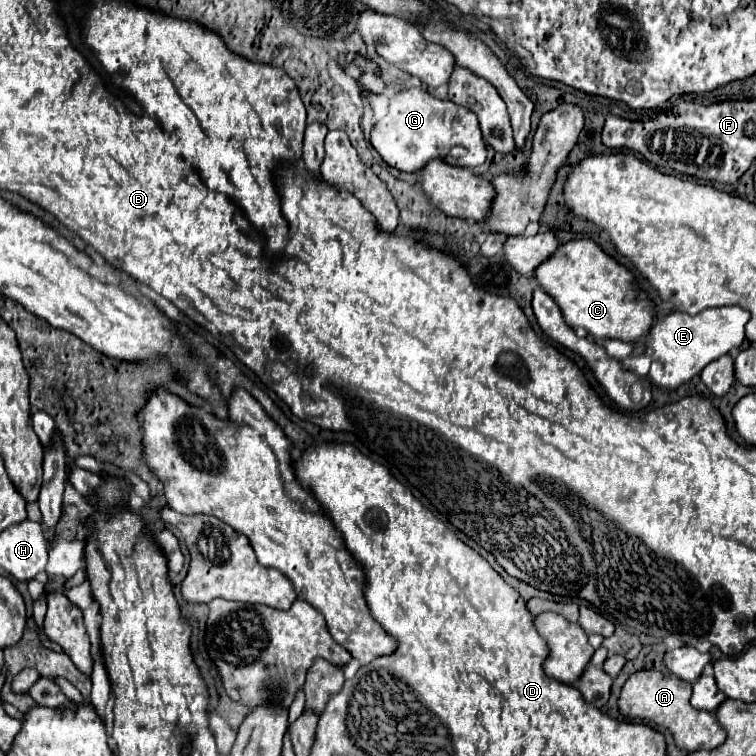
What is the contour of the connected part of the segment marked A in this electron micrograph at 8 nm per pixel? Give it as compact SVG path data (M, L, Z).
M642 669L628 677L622 687L618 707L620 713L628 719L650 723L652 727L664 727L672 733L676 747L686 751L698 749L716 749L726 741L726 731L720 725L714 713L698 711L690 705L690 691L692 685L678 679L676 675L666 675L656 669Z

